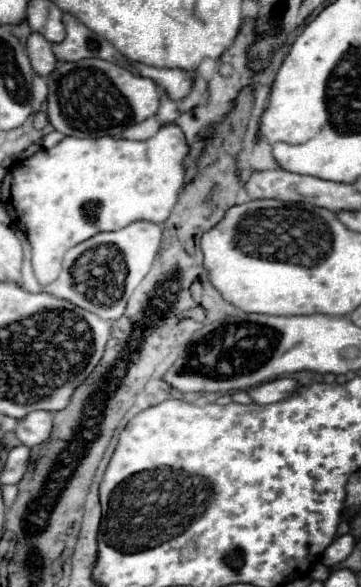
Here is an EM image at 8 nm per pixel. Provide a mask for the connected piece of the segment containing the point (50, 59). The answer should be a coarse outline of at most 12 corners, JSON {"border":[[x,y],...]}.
{"border":[[38,33],[28,39],[28,57],[40,77],[56,69],[52,45]]}

